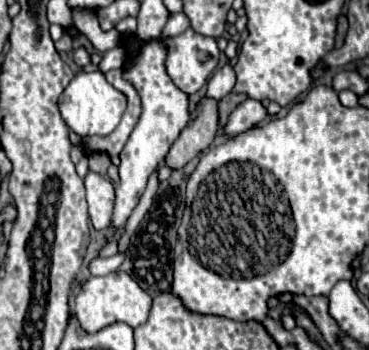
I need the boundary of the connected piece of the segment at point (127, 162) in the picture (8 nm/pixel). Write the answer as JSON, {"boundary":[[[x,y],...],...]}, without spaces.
{"boundary":[[[157,37],[157,39],[145,41],[143,45],[139,45],[139,49],[135,49],[133,43],[125,43],[125,49],[131,51],[129,53],[131,65],[123,69],[123,77],[125,77],[125,81],[129,81],[135,87],[135,91],[141,99],[141,117],[119,155],[121,181],[115,189],[117,197],[115,197],[115,211],[113,211],[113,227],[117,227],[117,229],[121,229],[125,225],[125,221],[131,215],[131,211],[135,209],[141,193],[145,191],[149,175],[165,159],[169,147],[173,145],[177,135],[187,127],[187,123],[191,119],[187,93],[183,93],[167,75],[167,69],[165,69],[167,47],[165,47],[163,39]]]}

